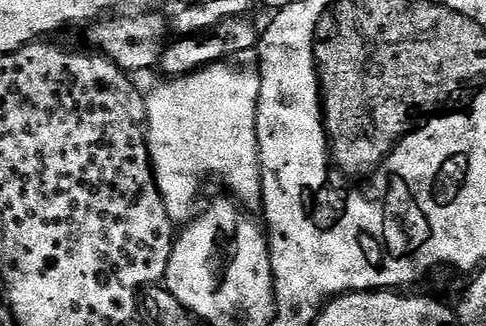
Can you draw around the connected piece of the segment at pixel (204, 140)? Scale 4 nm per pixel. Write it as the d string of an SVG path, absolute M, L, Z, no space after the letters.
M257 51L236 54L227 60L197 68L187 76L167 79L166 84L154 88L146 96L146 141L150 164L154 167L154 181L164 198L168 218L186 222L195 215L194 203L202 192L202 183L215 176L226 183L231 197L243 209L257 209L262 202L262 163L258 153L258 99L262 69Z

